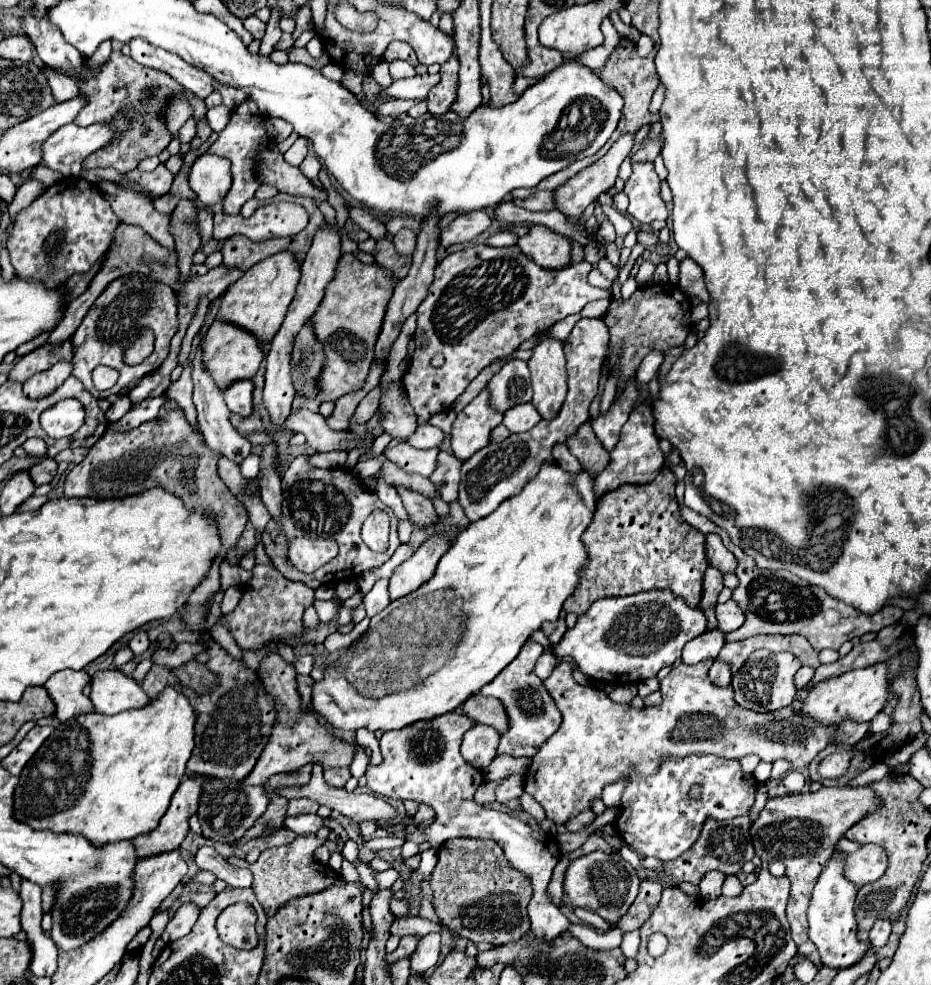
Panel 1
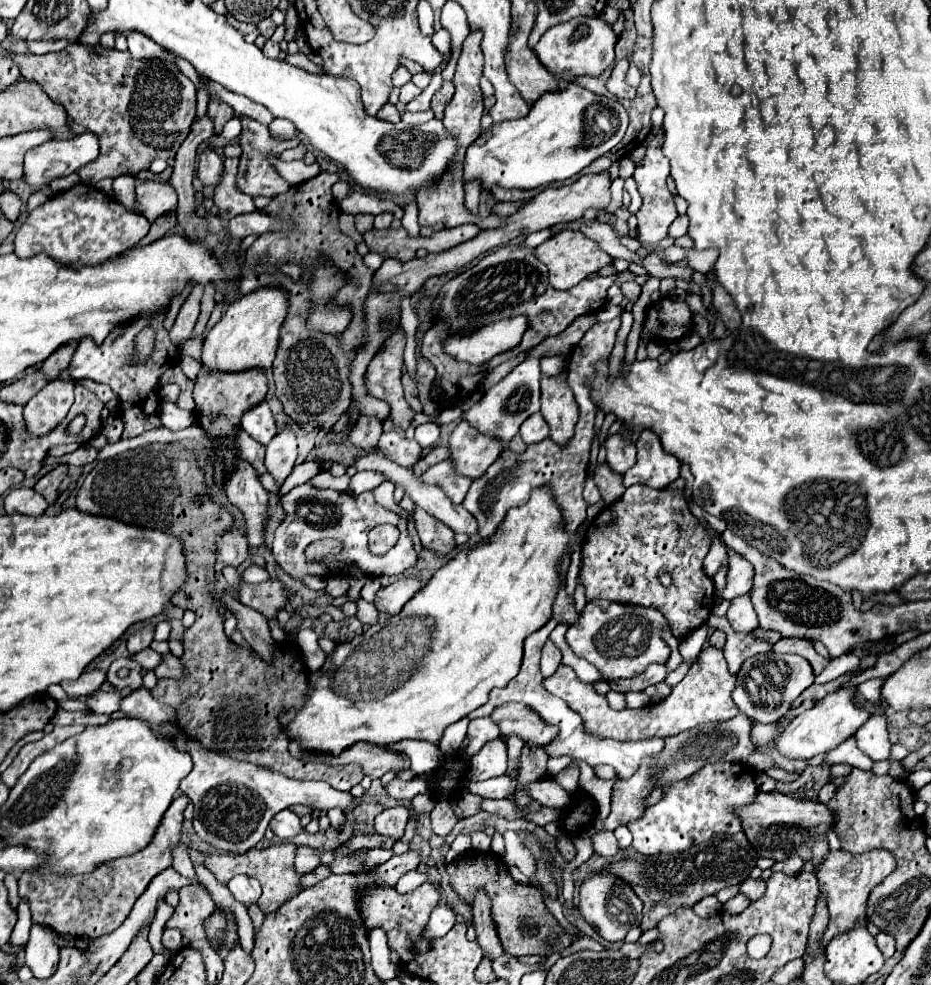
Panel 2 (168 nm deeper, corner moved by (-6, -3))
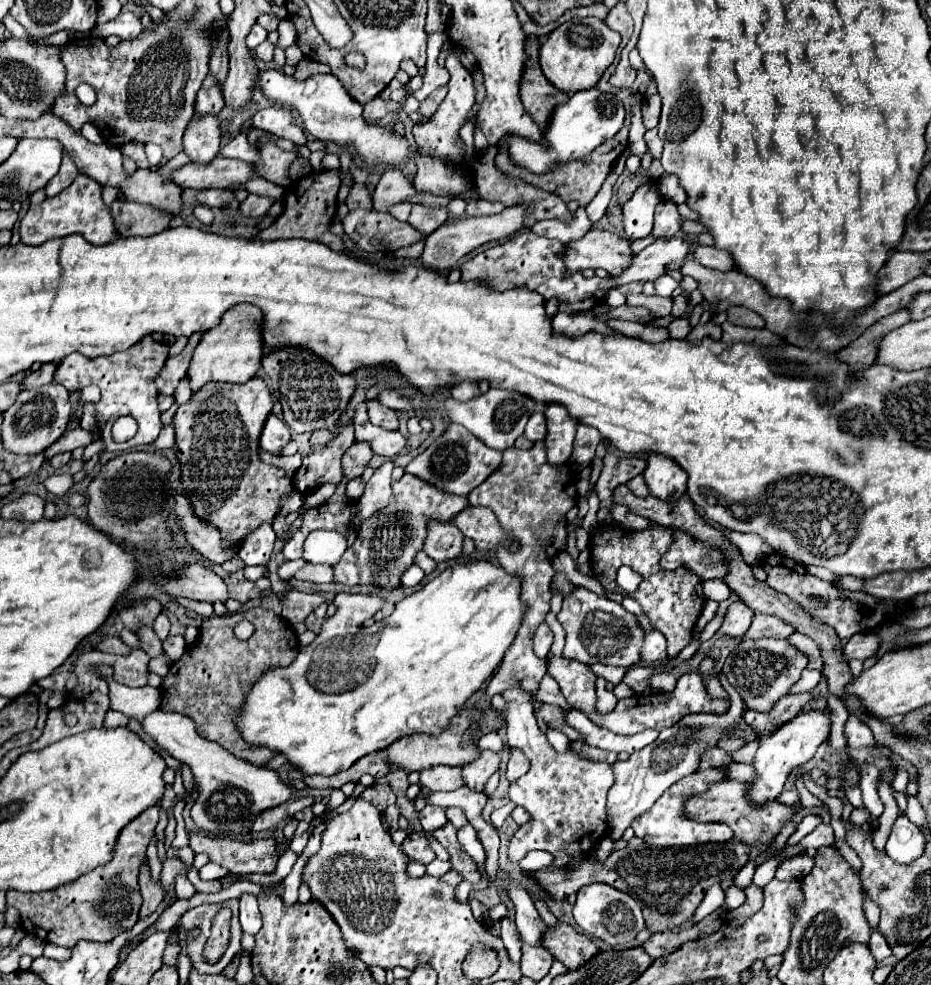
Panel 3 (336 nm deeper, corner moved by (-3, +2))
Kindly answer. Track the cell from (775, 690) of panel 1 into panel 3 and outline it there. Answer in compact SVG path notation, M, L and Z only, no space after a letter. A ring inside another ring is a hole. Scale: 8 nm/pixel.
M745 639L727 655L723 673L749 709L769 711L775 701L785 695L793 683L799 681L805 667L807 657L799 653L799 649L795 649L795 645L791 645L787 639Z

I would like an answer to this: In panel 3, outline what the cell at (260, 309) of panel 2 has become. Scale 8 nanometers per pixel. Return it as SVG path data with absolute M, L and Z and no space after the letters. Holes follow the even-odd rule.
M237 305L223 315L223 321L201 335L199 345L193 351L193 359L187 371L191 389L197 391L209 381L219 383L245 383L255 377L263 359L263 339L261 339L261 311L251 305Z

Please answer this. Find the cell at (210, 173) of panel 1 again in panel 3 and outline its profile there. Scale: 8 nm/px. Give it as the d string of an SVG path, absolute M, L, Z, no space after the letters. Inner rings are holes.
M195 113L185 129L183 147L193 163L211 163L221 147L219 119L215 115L199 117Z

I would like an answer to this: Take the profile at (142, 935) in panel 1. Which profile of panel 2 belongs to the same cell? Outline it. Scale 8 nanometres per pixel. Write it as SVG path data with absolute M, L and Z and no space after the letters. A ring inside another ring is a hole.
M161 900L157 906L156 914L152 924L150 925L150 931L148 940L154 953L164 954L167 960L172 958L172 952L166 950L161 944L161 935L165 928L166 922L170 919L174 913L175 908L166 903L165 900Z

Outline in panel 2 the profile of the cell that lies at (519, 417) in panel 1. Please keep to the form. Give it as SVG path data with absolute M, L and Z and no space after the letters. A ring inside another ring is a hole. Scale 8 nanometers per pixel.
M540 412L532 414L530 418L526 418L526 422L522 422L520 436L526 444L534 444L534 442L540 442L540 440L548 438L548 424L542 418Z

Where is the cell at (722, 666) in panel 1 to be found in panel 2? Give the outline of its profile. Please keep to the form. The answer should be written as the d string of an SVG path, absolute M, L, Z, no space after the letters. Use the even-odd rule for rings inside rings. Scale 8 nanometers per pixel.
M710 616L708 618L708 626L718 626L720 630L726 632L726 646L724 646L724 658L728 662L728 670L730 674L738 674L740 666L744 660L756 656L758 652L770 652L768 642L762 642L758 638L754 638L752 634L738 634L730 628L726 618L716 618Z

